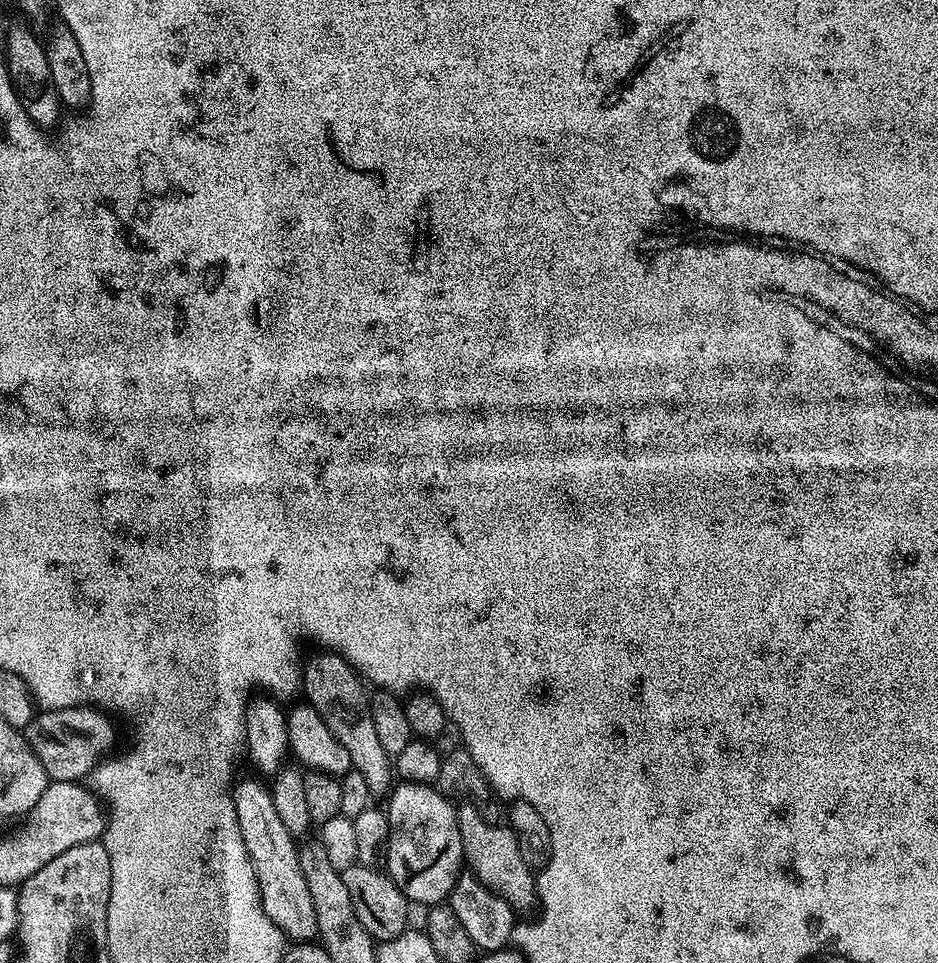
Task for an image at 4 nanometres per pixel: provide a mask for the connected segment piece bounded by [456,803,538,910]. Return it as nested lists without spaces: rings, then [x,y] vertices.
[[[461,803],[456,810],[458,830],[462,834],[464,858],[471,873],[487,885],[492,892],[496,892],[514,910],[528,908],[537,901],[537,877],[534,869],[522,858],[522,850],[518,850],[518,838],[512,829],[503,823],[491,824],[482,818],[482,814],[473,804]]]

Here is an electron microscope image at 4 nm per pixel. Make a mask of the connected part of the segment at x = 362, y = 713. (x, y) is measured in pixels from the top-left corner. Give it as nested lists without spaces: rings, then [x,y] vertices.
[[[316,650],[312,657],[302,664],[302,696],[303,699],[330,726],[330,734],[350,750],[353,769],[361,772],[366,778],[374,794],[387,793],[394,780],[394,764],[388,752],[382,750],[382,741],[374,727],[374,718],[370,718],[370,692],[365,681],[361,679],[355,668],[331,650]]]

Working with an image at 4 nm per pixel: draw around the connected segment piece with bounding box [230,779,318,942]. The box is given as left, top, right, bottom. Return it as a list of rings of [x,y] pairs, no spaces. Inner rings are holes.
[[[237,779],[230,795],[238,830],[242,830],[246,854],[254,866],[254,878],[258,882],[258,894],[266,918],[270,918],[270,922],[274,922],[274,926],[278,926],[278,930],[289,941],[315,941],[318,936],[318,918],[314,912],[314,898],[310,898],[310,889],[302,875],[302,862],[298,862],[298,840],[290,830],[286,830],[274,806],[271,787],[265,781],[263,784],[260,780]]]

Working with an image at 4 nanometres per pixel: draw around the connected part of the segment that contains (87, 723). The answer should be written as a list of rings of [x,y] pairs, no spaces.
[[[95,706],[50,708],[33,717],[26,729],[28,745],[34,750],[38,762],[42,762],[42,770],[46,770],[49,781],[80,782],[87,772],[96,772],[101,763],[99,760],[111,750],[116,740],[116,728],[111,718]]]

